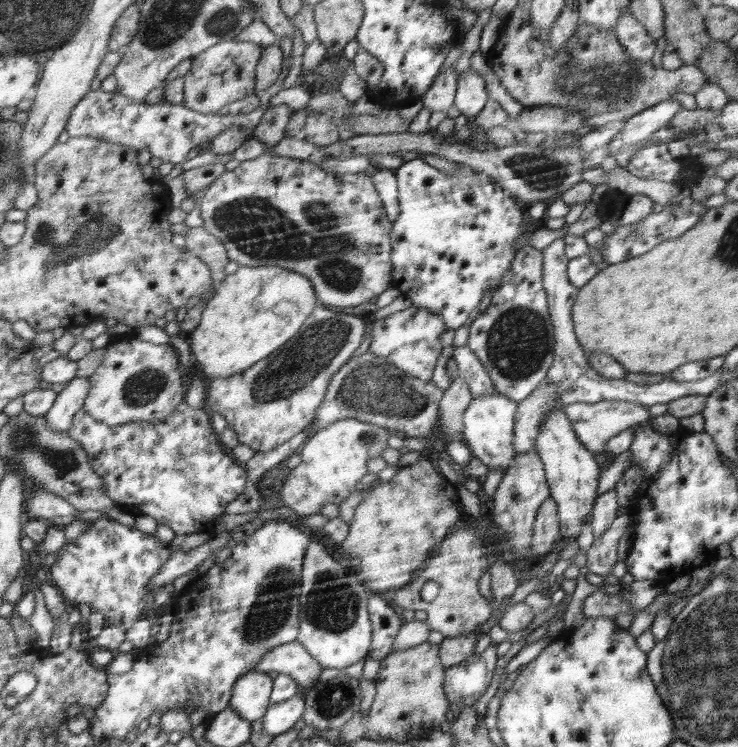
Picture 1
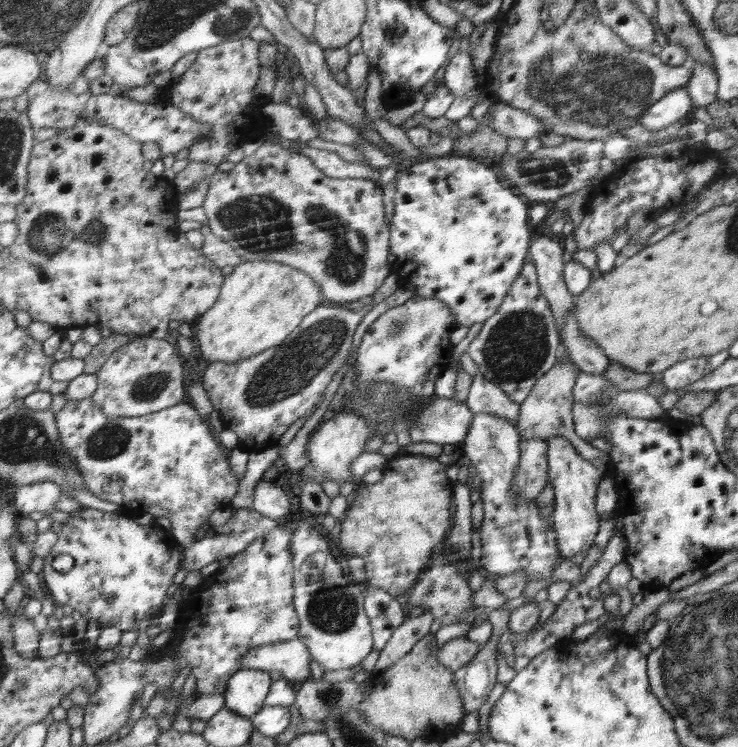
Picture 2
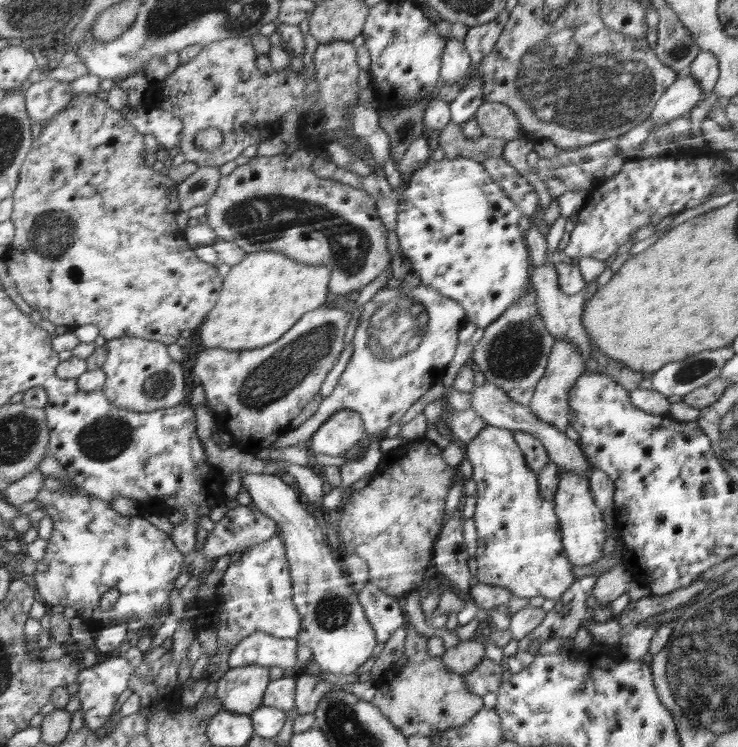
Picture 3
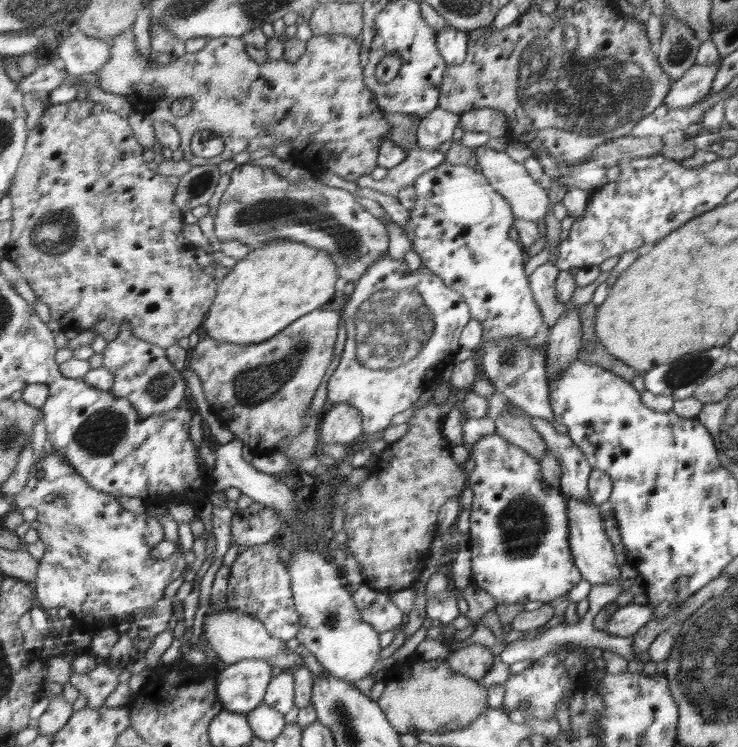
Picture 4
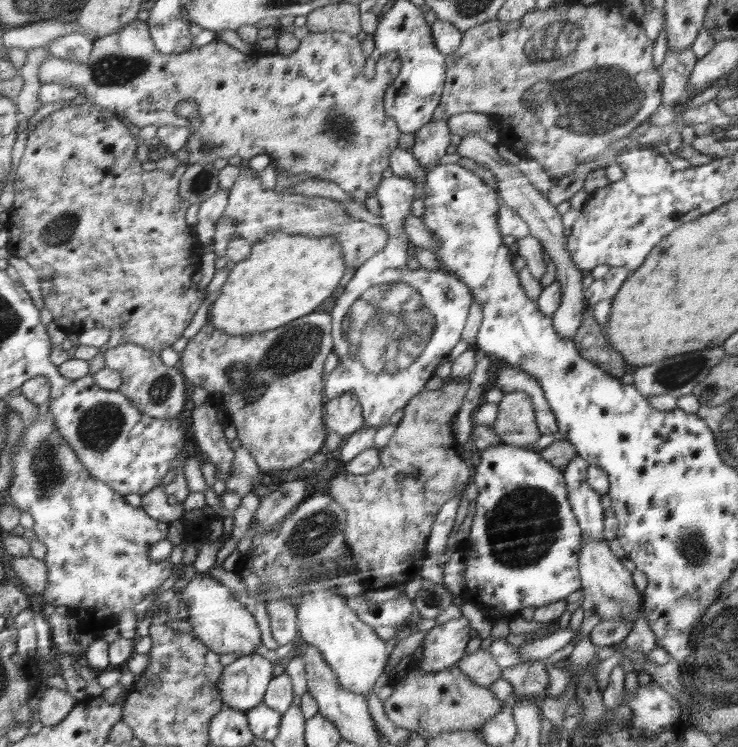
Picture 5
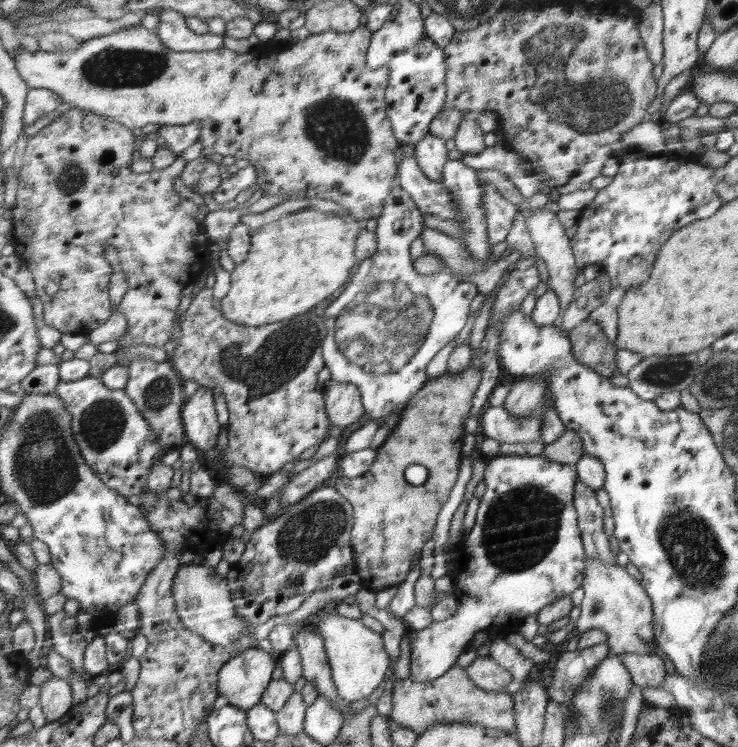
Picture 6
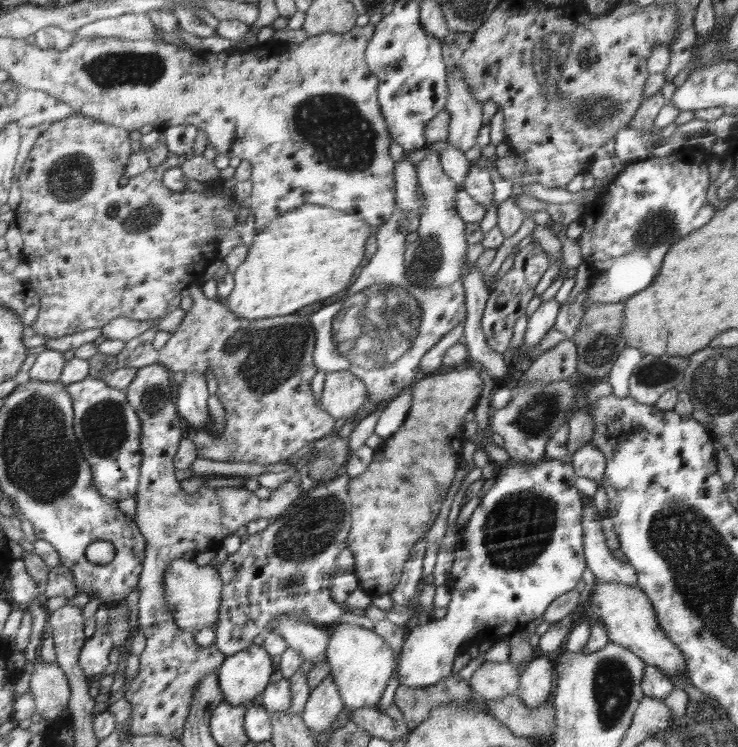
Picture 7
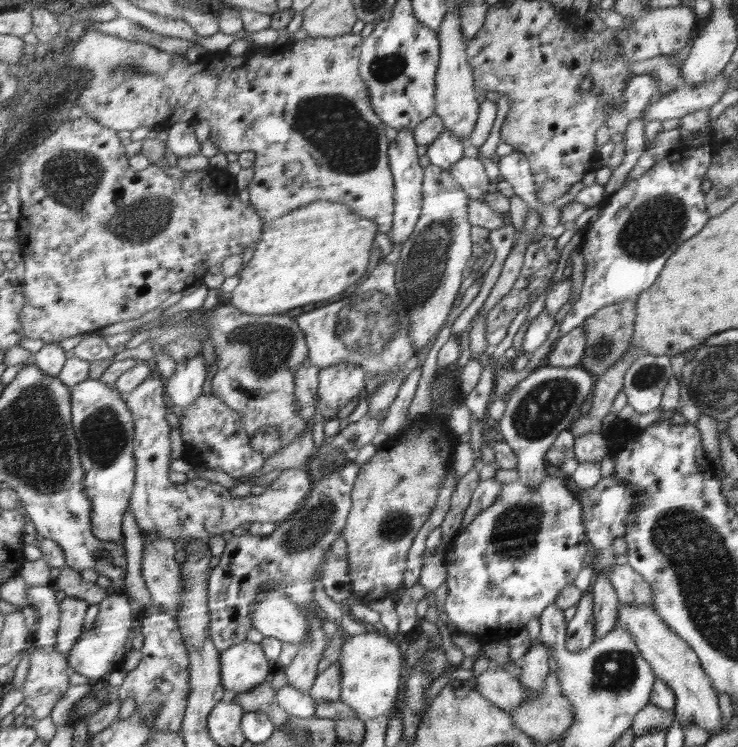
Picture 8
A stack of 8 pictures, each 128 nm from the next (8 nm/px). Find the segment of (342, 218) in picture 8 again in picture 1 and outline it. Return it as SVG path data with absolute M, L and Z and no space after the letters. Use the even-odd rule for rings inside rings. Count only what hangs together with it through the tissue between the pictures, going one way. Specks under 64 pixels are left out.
M239 266L235 272L223 278L216 295L203 309L199 329L189 338L192 357L206 380L232 378L246 373L246 368L251 369L256 362L289 342L316 307L318 300L314 290L314 283L307 275L277 266Z

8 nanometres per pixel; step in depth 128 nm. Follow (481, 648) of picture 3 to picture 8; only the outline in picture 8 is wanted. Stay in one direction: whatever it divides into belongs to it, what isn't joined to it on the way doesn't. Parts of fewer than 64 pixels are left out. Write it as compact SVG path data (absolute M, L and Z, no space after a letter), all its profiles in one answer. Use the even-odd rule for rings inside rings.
M492 663L486 671L476 677L475 681L476 690L484 695L484 698L509 714L521 706L526 698L519 679L511 673Z

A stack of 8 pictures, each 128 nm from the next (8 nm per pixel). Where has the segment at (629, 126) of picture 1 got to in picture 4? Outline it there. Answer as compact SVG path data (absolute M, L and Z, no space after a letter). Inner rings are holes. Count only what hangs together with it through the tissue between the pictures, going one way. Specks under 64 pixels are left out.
M719 63L691 66L675 84L671 85L671 91L664 103L671 109L683 109L701 102L711 93Z

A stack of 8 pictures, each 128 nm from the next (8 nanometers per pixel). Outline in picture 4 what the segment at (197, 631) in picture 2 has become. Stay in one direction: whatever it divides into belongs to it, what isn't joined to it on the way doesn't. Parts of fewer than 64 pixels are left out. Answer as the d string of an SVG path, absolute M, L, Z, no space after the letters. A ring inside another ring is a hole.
M275 538L238 553L230 568L226 590L227 605L256 617L274 638L288 641L298 634L301 624L293 603L291 578L285 556L280 555L280 549L276 546L278 542Z

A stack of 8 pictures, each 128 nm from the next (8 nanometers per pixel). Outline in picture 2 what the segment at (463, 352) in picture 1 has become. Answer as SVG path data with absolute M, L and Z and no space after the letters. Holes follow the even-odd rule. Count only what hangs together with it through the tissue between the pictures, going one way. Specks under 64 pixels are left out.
M476 374L471 382L468 393L467 406L474 412L495 414L504 416L510 422L518 422L520 405L508 398L507 392L496 383L484 379L484 376Z

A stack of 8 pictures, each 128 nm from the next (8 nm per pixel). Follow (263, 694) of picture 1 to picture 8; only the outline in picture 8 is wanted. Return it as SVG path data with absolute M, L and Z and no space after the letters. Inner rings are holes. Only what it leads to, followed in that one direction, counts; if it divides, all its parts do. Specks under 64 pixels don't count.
M247 640L223 650L221 659L222 683L227 696L248 692L248 690L253 689L253 686L260 684L264 680L269 680L275 669L274 664L266 658L260 643Z

